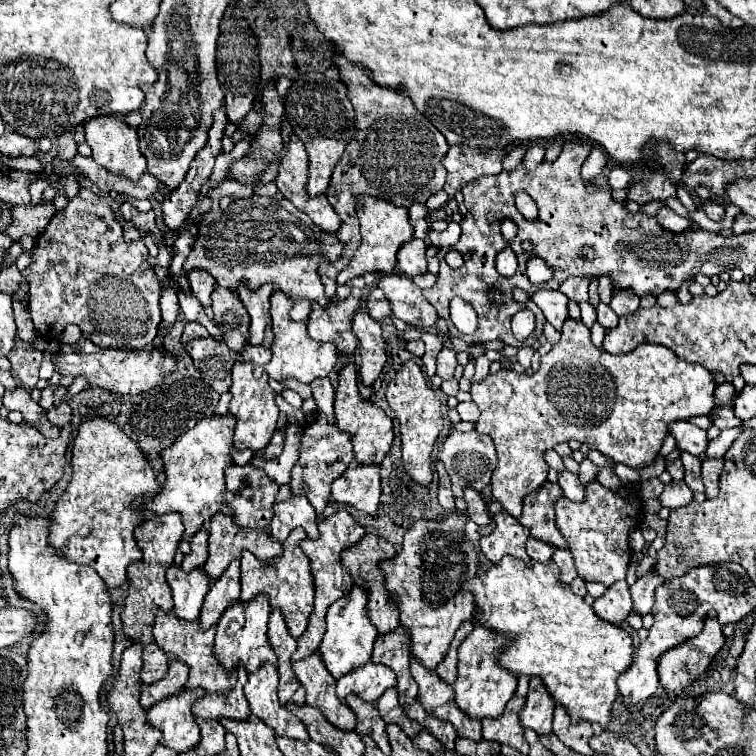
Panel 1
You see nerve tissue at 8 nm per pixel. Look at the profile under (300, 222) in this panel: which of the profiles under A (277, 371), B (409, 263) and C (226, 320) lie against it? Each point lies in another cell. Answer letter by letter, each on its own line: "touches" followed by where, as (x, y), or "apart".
A: touches (290, 307)
B: apart
C: touches (227, 288)

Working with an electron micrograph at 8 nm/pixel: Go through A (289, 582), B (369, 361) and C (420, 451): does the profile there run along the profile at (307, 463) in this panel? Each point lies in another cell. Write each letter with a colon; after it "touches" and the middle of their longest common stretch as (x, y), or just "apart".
A: apart
B: apart
C: apart

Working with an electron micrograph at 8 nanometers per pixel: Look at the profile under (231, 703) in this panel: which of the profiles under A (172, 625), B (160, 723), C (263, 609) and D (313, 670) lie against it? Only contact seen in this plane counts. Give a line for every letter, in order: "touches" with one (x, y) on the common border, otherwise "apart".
A: touches (230, 691)
B: touches (193, 704)
C: touches (243, 667)
D: apart

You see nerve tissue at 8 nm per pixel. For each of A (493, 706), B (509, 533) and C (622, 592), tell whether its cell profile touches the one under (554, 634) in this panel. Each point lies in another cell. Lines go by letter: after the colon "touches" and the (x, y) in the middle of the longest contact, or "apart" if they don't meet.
A: touches (502, 647)
B: touches (513, 557)
C: touches (602, 619)

